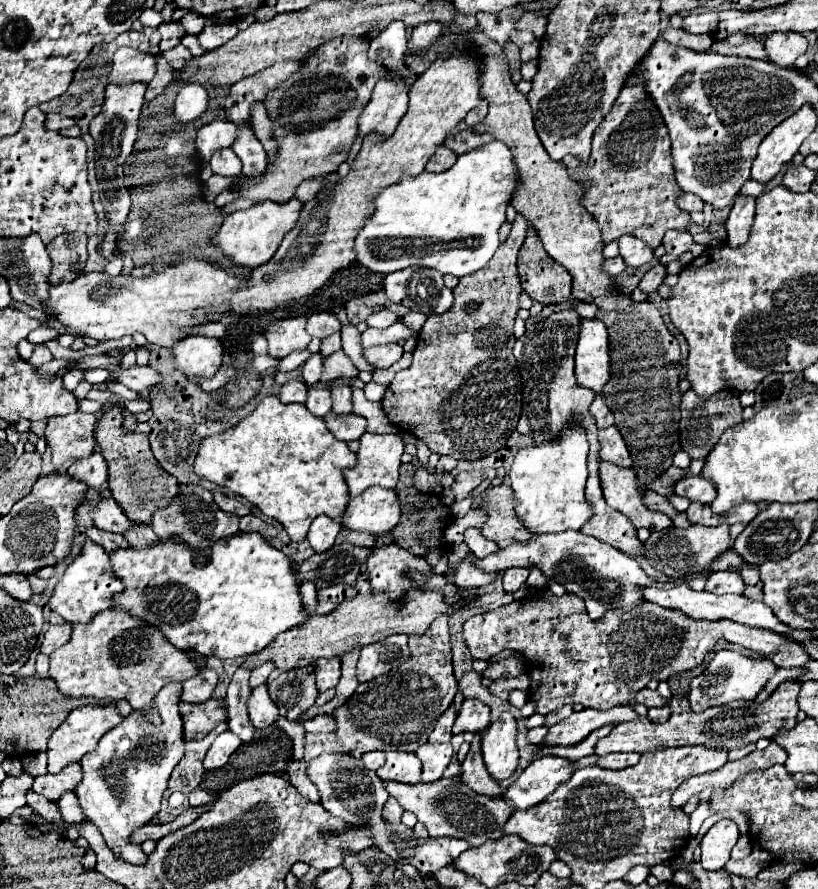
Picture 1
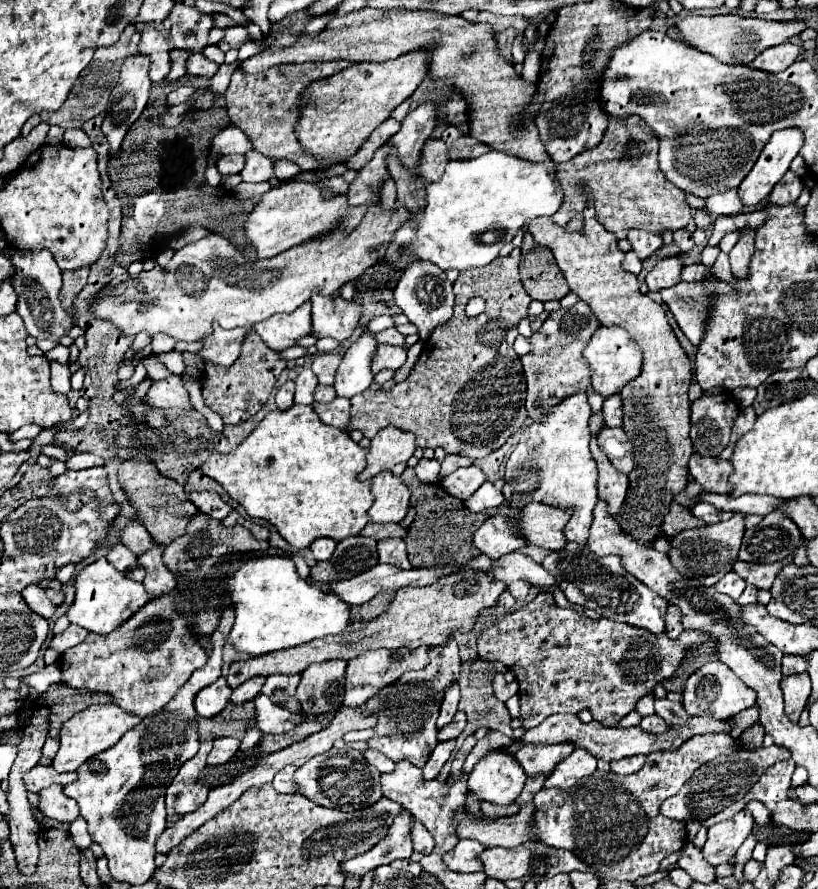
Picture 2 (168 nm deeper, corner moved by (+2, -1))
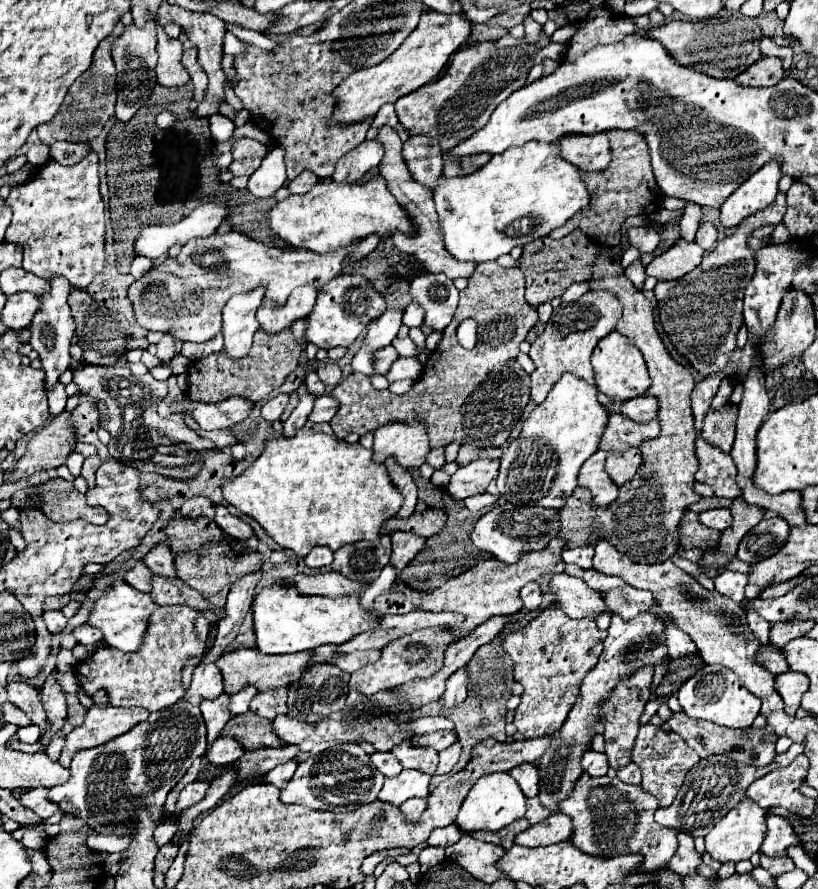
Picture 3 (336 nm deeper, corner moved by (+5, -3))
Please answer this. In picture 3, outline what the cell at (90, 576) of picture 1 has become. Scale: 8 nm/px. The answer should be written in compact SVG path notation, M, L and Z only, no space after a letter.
M125 581L117 583L113 589L105 591L103 597L95 603L93 607L93 613L89 617L89 625L93 627L99 627L103 631L103 639L115 647L115 649L121 649L121 651L135 651L141 647L143 643L143 637L147 633L147 621L151 617L151 613L155 611L155 603L151 601L151 595L147 593L139 593L135 591L131 585L127 585Z

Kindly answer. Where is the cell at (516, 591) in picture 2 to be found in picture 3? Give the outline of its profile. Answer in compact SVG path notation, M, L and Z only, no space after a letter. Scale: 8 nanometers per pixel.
M529 583L521 589L521 599L523 599L523 605L527 611L535 611L539 609L541 601L543 601L543 589L539 583Z

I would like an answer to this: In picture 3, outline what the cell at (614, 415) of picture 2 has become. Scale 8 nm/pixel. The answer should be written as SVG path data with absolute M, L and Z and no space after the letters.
M641 395L635 399L629 399L623 403L621 415L629 417L631 421L651 421L655 419L659 413L659 401L655 401L655 397L651 395Z

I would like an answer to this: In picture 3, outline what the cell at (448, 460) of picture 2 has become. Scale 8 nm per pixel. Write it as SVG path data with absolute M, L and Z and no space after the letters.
M461 445L457 463L463 467L475 459L499 459L503 455L501 447L473 447L473 445Z

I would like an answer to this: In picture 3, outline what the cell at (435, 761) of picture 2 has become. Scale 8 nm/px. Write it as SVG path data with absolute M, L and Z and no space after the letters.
M455 741L451 747L443 749L443 751L439 753L439 769L437 769L437 773L439 773L439 775L451 773L453 767L455 767L455 763L459 761L459 755L461 755L461 743L459 743L459 741Z

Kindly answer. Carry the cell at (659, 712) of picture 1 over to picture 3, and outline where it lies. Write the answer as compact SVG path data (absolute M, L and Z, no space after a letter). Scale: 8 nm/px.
M653 723L641 725L635 747L633 747L633 761L641 767L643 771L643 783L641 787L655 795L655 799L659 801L659 807L669 807L679 791L679 787L683 785L683 779L687 775L687 771L697 765L701 761L701 757L673 731L665 731L663 727L657 727Z

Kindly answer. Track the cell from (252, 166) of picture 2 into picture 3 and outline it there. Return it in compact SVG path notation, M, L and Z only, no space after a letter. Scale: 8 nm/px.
M273 147L269 155L263 159L261 167L249 177L247 189L251 191L253 197L257 199L267 199L273 197L285 183L285 151L283 147Z

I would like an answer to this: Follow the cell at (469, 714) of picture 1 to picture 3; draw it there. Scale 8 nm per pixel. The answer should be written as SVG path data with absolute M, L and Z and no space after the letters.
M437 731L437 733L429 733L429 735L419 735L419 737L413 737L411 743L415 745L429 745L437 751L443 751L447 749L449 745L453 745L457 741L457 737L449 731Z

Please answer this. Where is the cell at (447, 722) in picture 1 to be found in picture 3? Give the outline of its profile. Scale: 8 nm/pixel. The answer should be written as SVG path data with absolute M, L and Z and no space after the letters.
M461 667L461 669L457 669L455 675L449 677L447 691L441 697L441 703L443 703L443 707L451 709L457 703L461 703L467 697L467 693L469 693L469 687L467 687L467 669Z

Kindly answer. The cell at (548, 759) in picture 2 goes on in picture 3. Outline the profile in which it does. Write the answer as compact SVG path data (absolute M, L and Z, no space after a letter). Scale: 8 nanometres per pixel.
M531 763L517 765L509 771L509 775L519 783L525 797L535 797L539 793L539 767Z

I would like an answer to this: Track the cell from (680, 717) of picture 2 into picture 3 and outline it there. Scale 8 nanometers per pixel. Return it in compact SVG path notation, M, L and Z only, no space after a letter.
M675 713L669 721L667 721L669 729L675 731L677 735L683 737L683 741L687 741L687 745L691 745L691 749L695 749L699 753L699 757L709 757L709 755L729 755L733 761L745 763L745 765L755 765L755 767L765 767L775 759L775 733L771 733L771 727L765 725L763 729L727 729L727 727L719 727L715 723L707 723L707 721L697 721L687 717L685 713Z

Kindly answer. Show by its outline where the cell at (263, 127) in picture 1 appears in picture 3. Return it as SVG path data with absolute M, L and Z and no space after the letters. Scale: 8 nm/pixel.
M303 171L297 179L293 179L291 183L289 183L289 191L291 193L307 193L307 191L311 191L315 185L319 183L319 179L315 177L315 173L311 173L311 171Z

